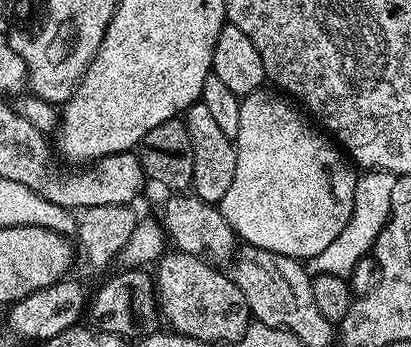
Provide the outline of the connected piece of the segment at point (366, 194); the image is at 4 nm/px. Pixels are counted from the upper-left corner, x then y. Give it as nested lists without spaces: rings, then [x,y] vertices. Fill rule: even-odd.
[[[365,171],[358,176],[355,187],[355,207],[347,227],[343,227],[343,231],[339,231],[339,239],[335,239],[335,243],[330,243],[324,251],[319,251],[319,255],[308,258],[308,268],[314,274],[339,273],[349,275],[349,272],[360,263],[361,256],[364,253],[366,256],[372,250],[374,241],[376,241],[389,217],[391,187],[394,180],[394,174],[380,171]]]

